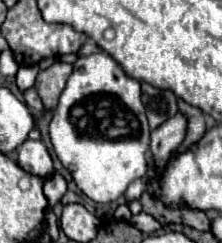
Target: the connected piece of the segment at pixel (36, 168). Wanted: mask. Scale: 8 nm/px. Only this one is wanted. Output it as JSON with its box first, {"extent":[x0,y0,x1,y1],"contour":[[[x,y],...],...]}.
{"extent":[18,140,54,178],"contour":[[[26,140],[18,148],[18,164],[30,174],[48,178],[54,172],[54,162],[48,148],[40,140]]]}

